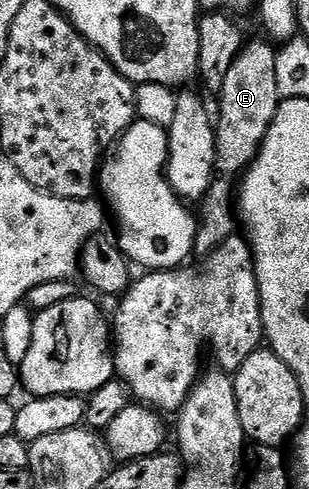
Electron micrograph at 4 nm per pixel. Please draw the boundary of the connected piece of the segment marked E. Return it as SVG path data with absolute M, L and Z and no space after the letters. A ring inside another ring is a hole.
M250 41L245 45L230 64L229 71L225 74L224 83L218 91L220 97L220 114L218 110L218 121L216 122L216 173L222 179L236 178L247 171L248 167L256 161L260 146L266 140L266 132L270 132L270 124L278 112L282 101L278 92L278 79L276 72L277 47L271 41L264 42Z

